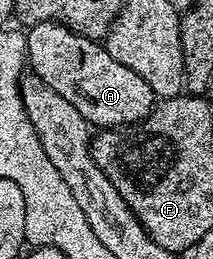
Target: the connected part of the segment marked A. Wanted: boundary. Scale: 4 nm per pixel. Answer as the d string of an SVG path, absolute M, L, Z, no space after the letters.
M43 20L40 24L32 24L26 29L27 38L27 64L30 71L38 76L45 86L57 90L61 98L66 98L72 106L77 106L77 114L87 119L88 124L99 130L114 130L124 126L135 126L143 121L151 109L156 107L157 97L149 85L129 70L129 66L121 66L113 54L100 41L90 40L65 26L55 24L51 20Z

